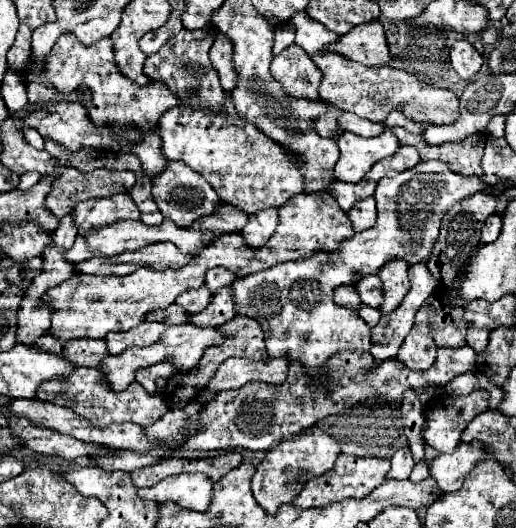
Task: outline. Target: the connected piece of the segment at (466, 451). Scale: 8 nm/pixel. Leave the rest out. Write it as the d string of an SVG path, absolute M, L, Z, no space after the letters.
M459 443L451 455L437 455L429 463L429 475L443 493L459 491L469 471L485 457L493 457L479 443Z

